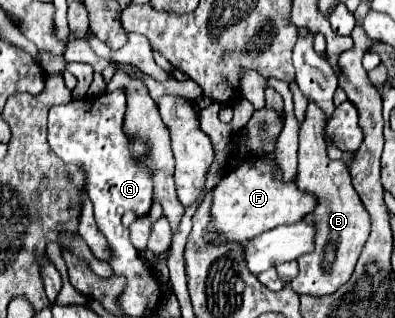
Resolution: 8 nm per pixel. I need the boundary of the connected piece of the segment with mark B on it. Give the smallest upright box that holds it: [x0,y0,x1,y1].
[290,104,370,296]

